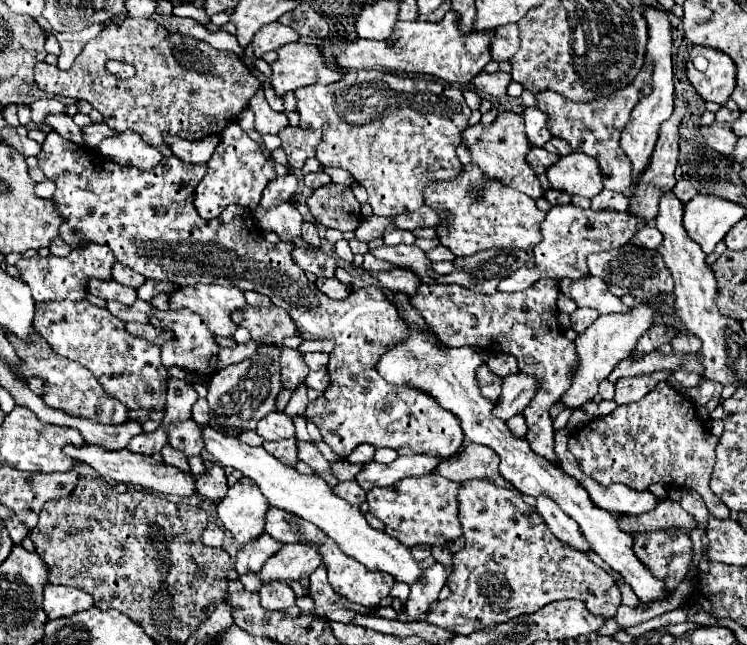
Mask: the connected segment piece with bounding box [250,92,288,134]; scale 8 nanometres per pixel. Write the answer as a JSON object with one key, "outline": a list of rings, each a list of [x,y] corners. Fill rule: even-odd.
{"outline":[[[256,94],[252,100],[250,100],[250,108],[254,110],[256,114],[256,120],[254,120],[254,128],[260,132],[260,134],[276,134],[280,132],[282,128],[288,126],[288,116],[284,112],[276,112],[268,106],[266,98],[260,94]]]}

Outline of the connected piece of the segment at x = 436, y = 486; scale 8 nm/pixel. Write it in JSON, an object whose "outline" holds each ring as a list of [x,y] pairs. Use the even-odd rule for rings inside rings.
{"outline":[[[426,474],[424,478],[404,478],[388,488],[372,488],[368,492],[370,512],[386,524],[386,532],[396,540],[402,540],[404,546],[424,544],[448,544],[450,540],[462,536],[458,522],[458,482],[442,478],[440,474]]]}

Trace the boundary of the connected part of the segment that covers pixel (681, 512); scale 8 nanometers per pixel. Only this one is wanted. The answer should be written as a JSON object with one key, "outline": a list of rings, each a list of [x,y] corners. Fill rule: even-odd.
{"outline":[[[662,500],[660,506],[654,510],[634,516],[632,522],[620,522],[620,530],[632,534],[632,530],[670,530],[670,528],[686,528],[692,530],[696,522],[690,518],[690,514],[672,500]]]}

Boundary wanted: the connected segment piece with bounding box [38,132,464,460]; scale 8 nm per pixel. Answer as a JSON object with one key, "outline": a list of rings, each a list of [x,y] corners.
{"outline":[[[50,132],[42,142],[42,154],[38,156],[40,168],[48,180],[56,184],[56,192],[52,196],[56,210],[62,216],[62,224],[58,228],[58,236],[72,248],[80,246],[80,242],[100,242],[114,250],[118,262],[124,266],[144,274],[152,280],[168,280],[178,286],[192,284],[222,284],[236,286],[240,290],[254,290],[266,294],[274,306],[288,310],[300,334],[308,340],[330,338],[334,340],[334,350],[330,352],[328,374],[330,386],[324,390],[322,398],[311,401],[306,408],[306,418],[314,422],[322,434],[322,440],[332,448],[338,460],[346,460],[350,452],[358,444],[372,444],[374,448],[394,448],[400,456],[412,454],[440,454],[442,458],[450,458],[464,442],[464,432],[460,426],[460,418],[450,410],[442,408],[430,394],[412,386],[396,386],[386,382],[378,370],[376,362],[396,344],[408,338],[408,326],[400,320],[398,310],[388,298],[384,298],[382,290],[376,286],[364,286],[352,290],[346,300],[332,300],[324,296],[316,284],[310,284],[304,270],[300,270],[292,262],[292,244],[278,242],[270,244],[260,236],[256,222],[250,210],[244,206],[230,204],[224,214],[214,220],[204,220],[198,216],[194,208],[194,190],[206,174],[206,164],[188,164],[180,158],[164,158],[160,166],[152,172],[140,172],[134,166],[116,166],[108,162],[102,154],[94,150],[84,150],[74,142],[68,142],[56,132]]]}

